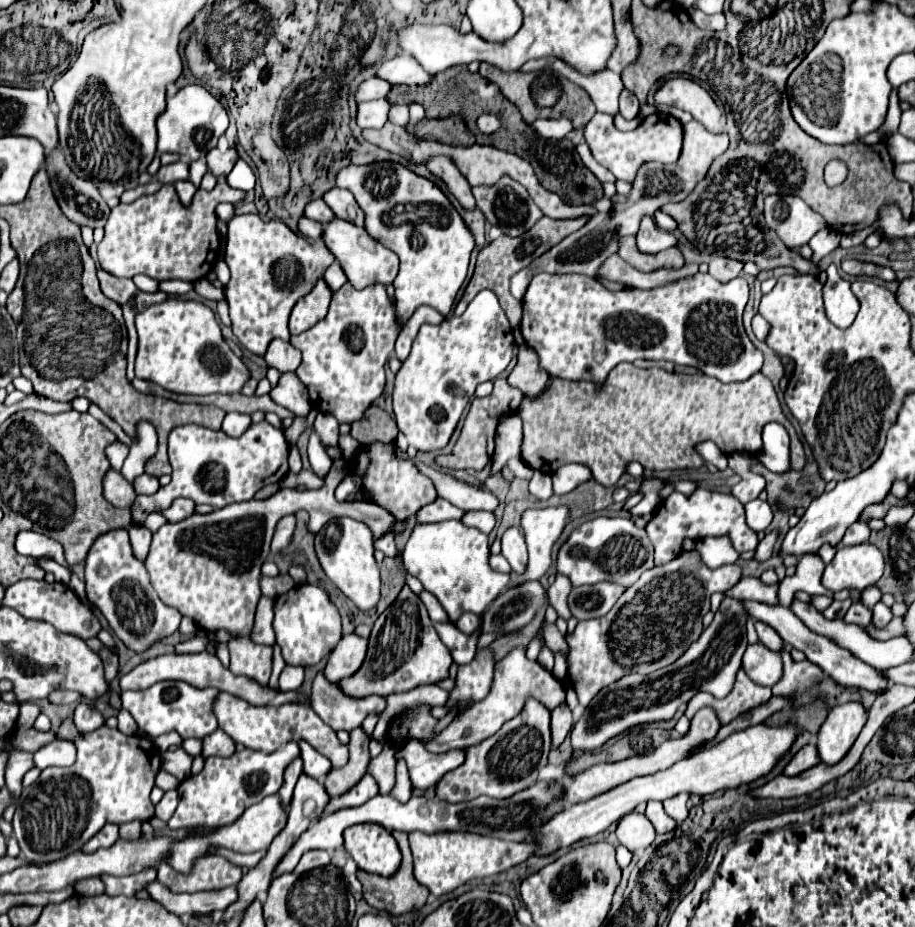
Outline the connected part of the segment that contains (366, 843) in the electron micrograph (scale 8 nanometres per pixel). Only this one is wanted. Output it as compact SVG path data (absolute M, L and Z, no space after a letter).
M356 824L344 834L346 850L352 854L360 870L394 876L402 864L400 848L394 836L378 824Z

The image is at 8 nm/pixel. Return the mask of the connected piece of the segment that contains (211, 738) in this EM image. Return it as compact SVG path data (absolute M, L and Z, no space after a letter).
M216 730L214 734L208 734L204 738L204 748L202 748L202 756L208 758L208 756L222 756L222 758L228 758L236 752L236 742L224 734L224 730Z

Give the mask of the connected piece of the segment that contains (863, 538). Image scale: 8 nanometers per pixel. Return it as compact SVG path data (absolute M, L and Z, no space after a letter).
M856 522L854 526L850 526L850 530L846 530L844 538L842 538L842 546L856 546L856 544L864 544L870 538L870 528L864 522Z

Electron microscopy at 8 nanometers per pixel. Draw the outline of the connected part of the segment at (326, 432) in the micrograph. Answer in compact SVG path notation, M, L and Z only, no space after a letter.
M318 414L316 416L314 430L318 432L318 436L320 436L320 440L326 448L338 448L338 438L340 438L338 426L340 426L338 420L330 418L328 414Z

